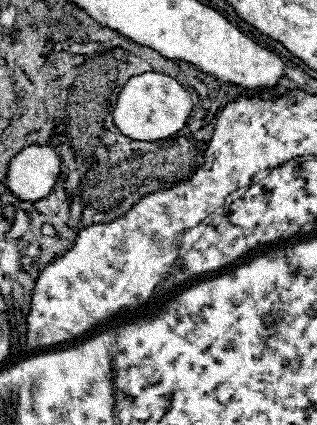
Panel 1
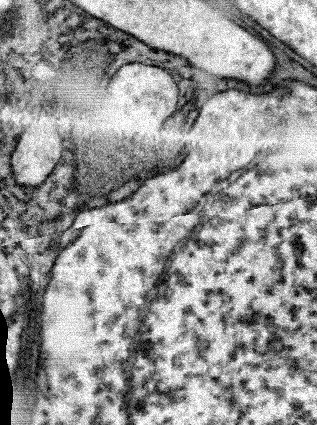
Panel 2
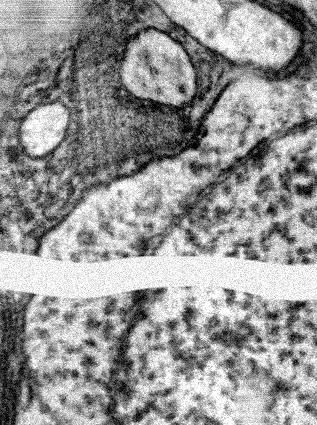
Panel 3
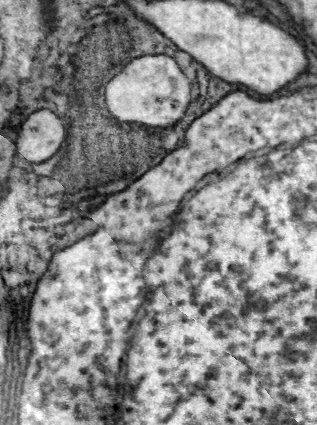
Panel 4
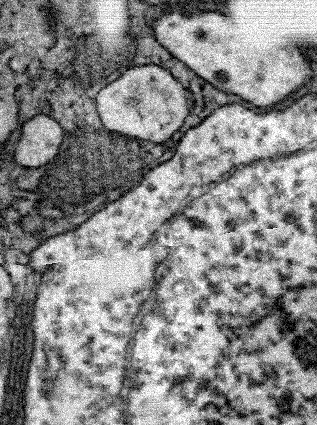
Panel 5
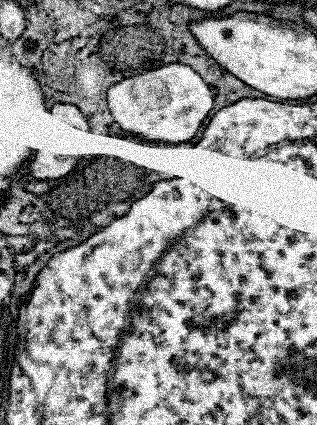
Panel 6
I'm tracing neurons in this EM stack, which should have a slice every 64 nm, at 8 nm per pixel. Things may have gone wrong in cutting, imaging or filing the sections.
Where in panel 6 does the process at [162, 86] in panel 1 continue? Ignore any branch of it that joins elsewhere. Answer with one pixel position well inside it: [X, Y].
[170, 102]

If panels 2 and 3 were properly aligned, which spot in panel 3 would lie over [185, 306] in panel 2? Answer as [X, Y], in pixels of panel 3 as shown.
[167, 324]

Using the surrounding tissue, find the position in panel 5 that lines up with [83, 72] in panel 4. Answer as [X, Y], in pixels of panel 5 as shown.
[78, 80]

